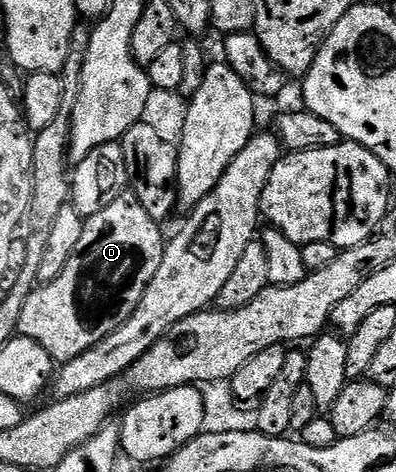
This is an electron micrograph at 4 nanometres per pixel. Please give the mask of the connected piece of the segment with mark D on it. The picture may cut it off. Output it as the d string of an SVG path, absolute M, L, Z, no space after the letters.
M132 194L118 196L100 214L89 217L68 266L55 280L28 294L18 332L44 346L56 362L80 358L84 350L92 350L96 342L108 338L112 330L132 318L148 282L160 270L167 241L164 236L162 240L158 228L159 221L148 218L148 210Z

